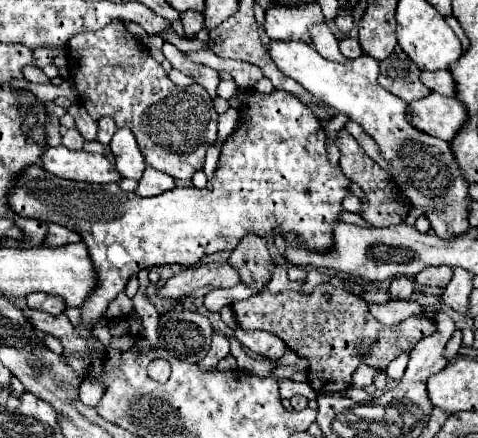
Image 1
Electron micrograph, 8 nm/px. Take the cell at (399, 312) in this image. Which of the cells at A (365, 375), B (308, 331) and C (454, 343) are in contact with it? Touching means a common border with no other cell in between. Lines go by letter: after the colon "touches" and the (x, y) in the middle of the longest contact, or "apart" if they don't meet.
A: apart
B: touches (389, 324)
C: apart

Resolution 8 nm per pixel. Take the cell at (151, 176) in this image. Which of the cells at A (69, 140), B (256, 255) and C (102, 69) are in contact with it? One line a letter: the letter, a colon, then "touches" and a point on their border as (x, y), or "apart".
A: apart
B: apart
C: touches (161, 171)

